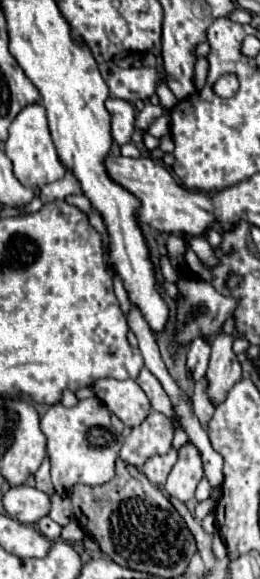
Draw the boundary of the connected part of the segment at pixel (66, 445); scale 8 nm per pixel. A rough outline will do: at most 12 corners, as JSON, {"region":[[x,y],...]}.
{"region":[[89,401],[51,405],[41,417],[51,481],[61,497],[75,483],[115,475],[119,441],[93,447]]}

